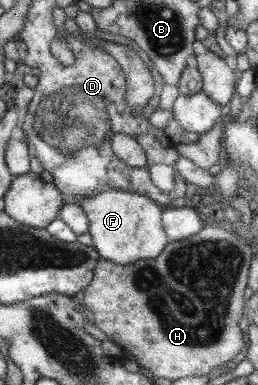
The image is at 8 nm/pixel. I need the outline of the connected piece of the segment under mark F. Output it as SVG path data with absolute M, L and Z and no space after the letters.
M109 188L94 197L67 196L67 203L80 205L88 216L92 246L98 250L102 259L126 265L141 259L154 259L168 245L170 239L161 225L164 207L154 203L149 197L121 188Z

